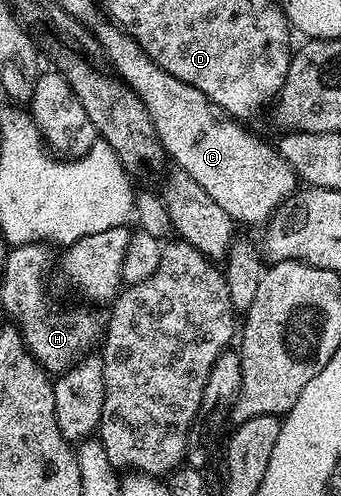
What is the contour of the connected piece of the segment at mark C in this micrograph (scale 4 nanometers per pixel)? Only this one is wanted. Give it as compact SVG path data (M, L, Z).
M102 18L93 26L94 39L99 39L99 44L103 47L103 52L107 55L107 60L112 64L114 75L122 80L128 88L131 88L139 95L149 118L153 118L153 126L157 130L159 140L163 143L163 151L175 163L174 167L178 171L189 174L189 178L195 181L209 193L209 198L229 214L236 225L260 224L266 225L271 217L276 215L296 195L297 177L295 172L281 158L278 147L266 144L259 136L254 136L251 132L246 132L244 125L230 116L217 102L205 98L201 90L195 86L189 86L187 82L181 82L179 78L173 78L161 66L154 64L142 50L139 49L137 41L124 32L118 24L110 19Z

